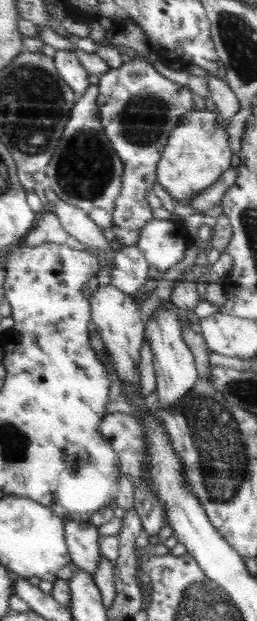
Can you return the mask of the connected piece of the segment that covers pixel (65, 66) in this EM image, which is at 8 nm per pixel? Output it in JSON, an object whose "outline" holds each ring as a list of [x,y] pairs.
{"outline":[[[57,50],[54,61],[63,81],[70,85],[77,98],[83,96],[90,85],[88,78],[90,73],[81,65],[79,58],[69,50]]]}

